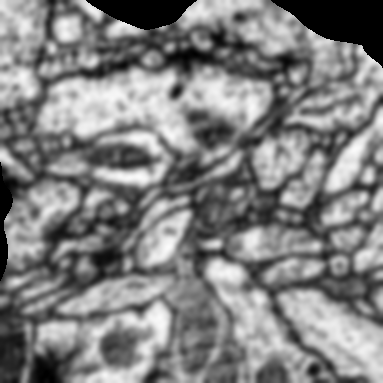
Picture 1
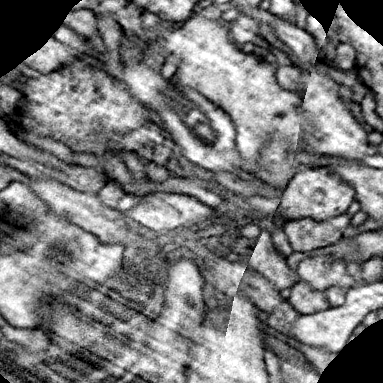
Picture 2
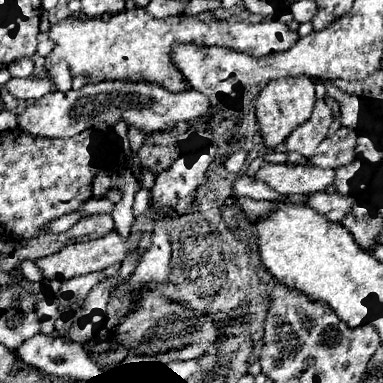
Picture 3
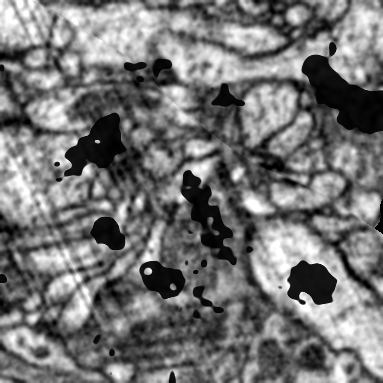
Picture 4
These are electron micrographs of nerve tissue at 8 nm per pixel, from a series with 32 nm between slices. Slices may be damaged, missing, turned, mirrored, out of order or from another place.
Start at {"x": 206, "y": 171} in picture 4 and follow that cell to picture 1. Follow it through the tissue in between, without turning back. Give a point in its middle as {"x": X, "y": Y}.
{"x": 159, "y": 245}

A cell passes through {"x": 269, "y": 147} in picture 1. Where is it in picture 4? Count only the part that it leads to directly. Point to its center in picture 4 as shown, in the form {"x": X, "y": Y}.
{"x": 266, "y": 110}

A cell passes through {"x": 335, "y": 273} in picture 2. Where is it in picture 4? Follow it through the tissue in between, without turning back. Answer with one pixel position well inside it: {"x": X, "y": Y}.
{"x": 310, "y": 158}

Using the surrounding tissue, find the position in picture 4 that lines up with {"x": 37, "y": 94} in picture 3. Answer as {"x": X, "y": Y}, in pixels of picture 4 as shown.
{"x": 46, "y": 86}

